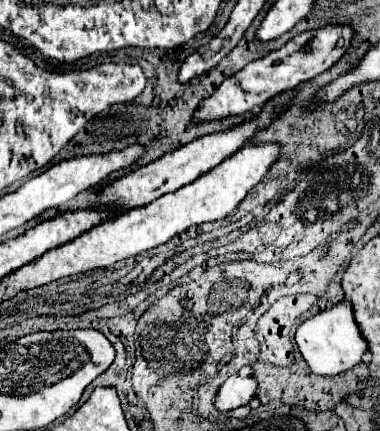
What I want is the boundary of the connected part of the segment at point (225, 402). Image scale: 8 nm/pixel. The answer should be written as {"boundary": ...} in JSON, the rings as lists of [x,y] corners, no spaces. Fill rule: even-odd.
{"boundary":[[[233,374],[221,384],[221,388],[215,396],[215,408],[227,412],[227,410],[245,406],[255,396],[255,392],[257,392],[257,382],[253,376],[241,378],[241,376]]]}

